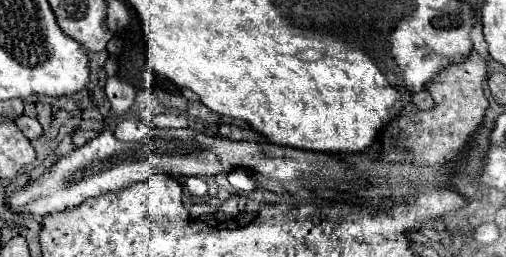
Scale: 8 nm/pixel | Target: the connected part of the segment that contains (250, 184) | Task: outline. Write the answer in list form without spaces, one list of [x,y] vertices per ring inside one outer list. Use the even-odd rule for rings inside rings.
[[[234,170],[234,172],[230,172],[228,174],[228,182],[232,186],[232,192],[236,192],[236,194],[256,190],[256,178],[248,170]]]

